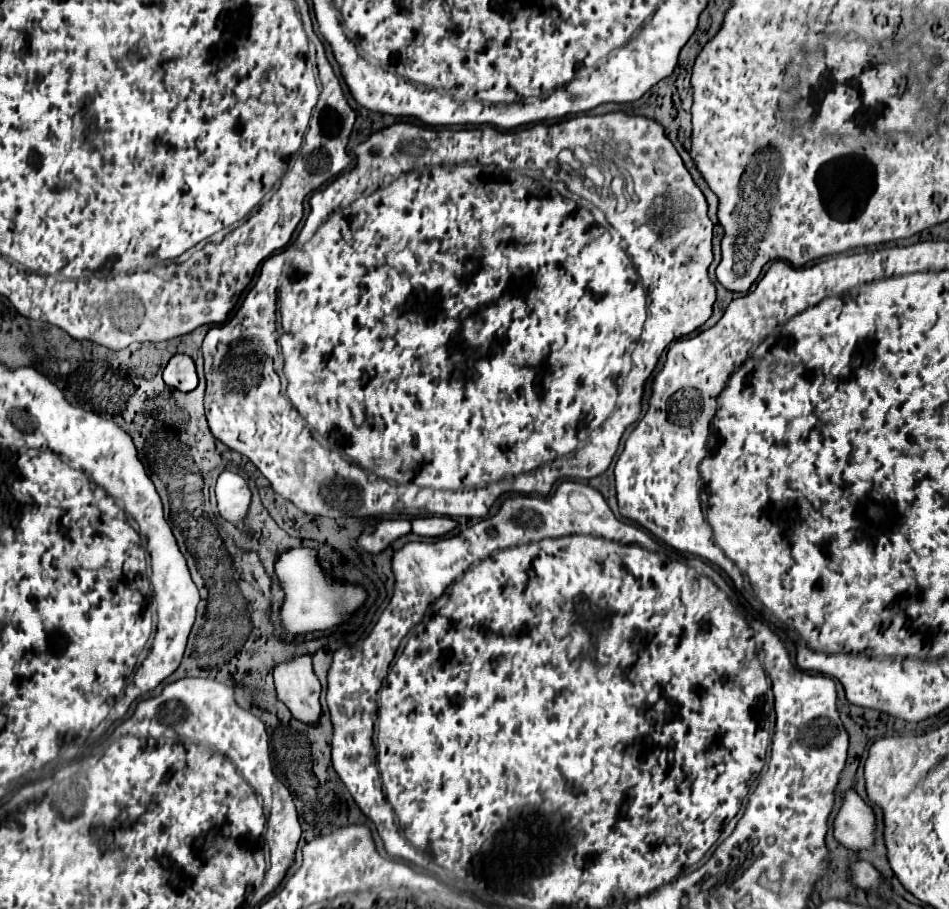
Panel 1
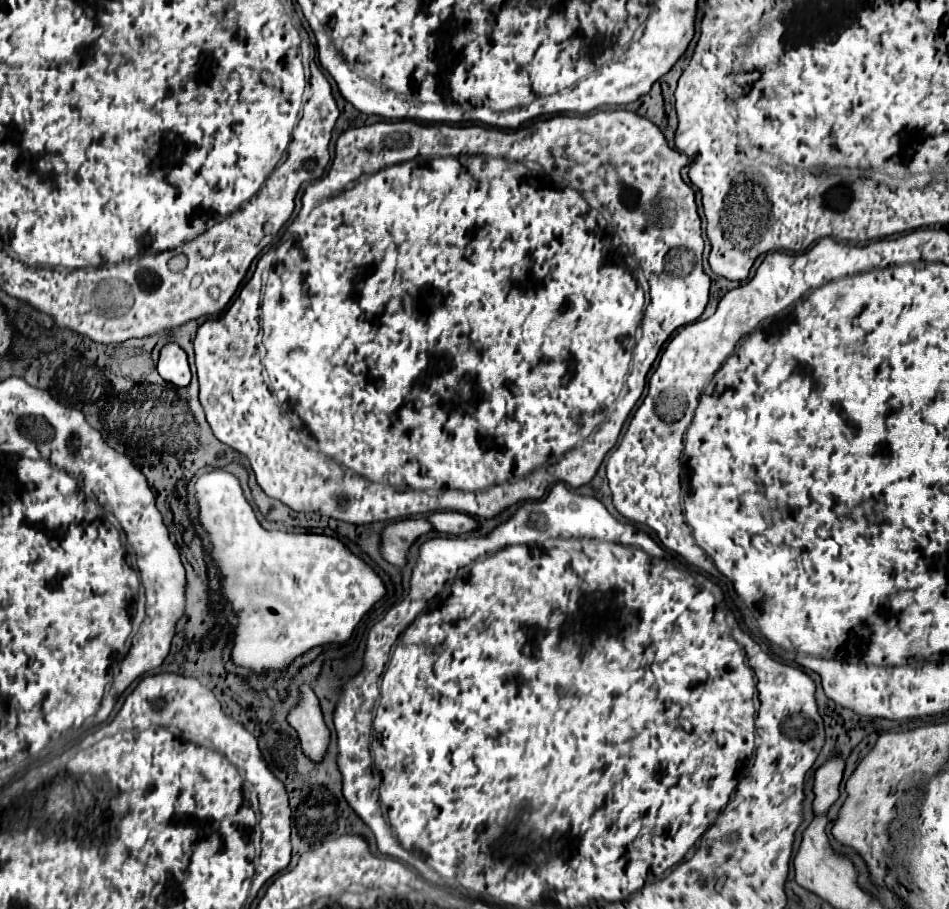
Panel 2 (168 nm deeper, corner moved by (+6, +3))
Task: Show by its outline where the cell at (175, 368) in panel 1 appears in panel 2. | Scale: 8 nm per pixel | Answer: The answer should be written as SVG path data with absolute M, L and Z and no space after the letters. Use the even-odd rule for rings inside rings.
M167 344L161 350L159 362L157 362L157 370L159 370L161 378L165 382L169 382L169 384L189 386L189 382L191 382L191 370L189 370L187 354L177 344Z

